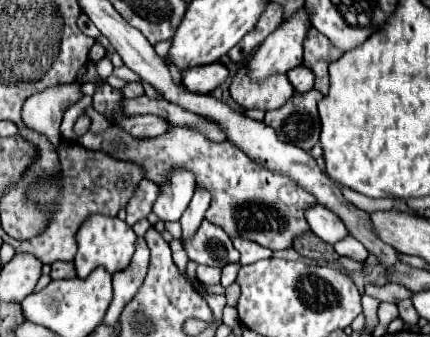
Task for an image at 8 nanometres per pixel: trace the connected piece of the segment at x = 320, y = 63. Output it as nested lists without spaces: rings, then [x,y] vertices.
[[[315,29],[309,31],[303,47],[305,47],[303,65],[307,65],[313,71],[313,75],[315,75],[315,89],[321,91],[323,95],[327,95],[327,91],[329,91],[327,67],[329,67],[329,63],[337,61],[343,55],[343,51],[333,47],[331,41],[325,39],[325,35],[321,35]]]

